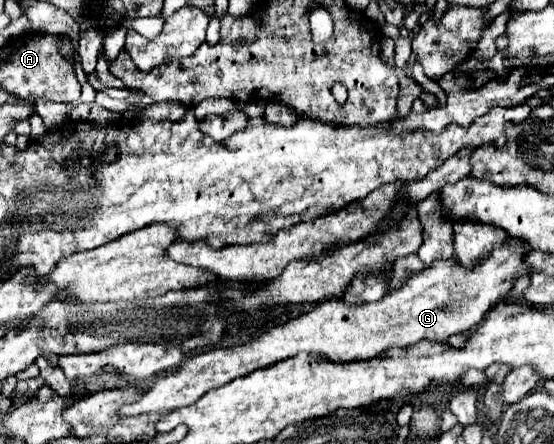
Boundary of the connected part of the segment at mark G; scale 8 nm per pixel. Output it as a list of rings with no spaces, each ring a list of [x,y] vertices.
[[[513,238],[511,246],[503,244],[499,250],[493,250],[491,256],[473,270],[465,270],[453,260],[437,260],[429,268],[415,272],[401,288],[387,292],[375,304],[345,306],[341,298],[325,300],[311,312],[290,319],[287,324],[273,326],[249,342],[215,346],[203,354],[187,358],[175,374],[159,378],[137,402],[125,404],[121,416],[171,412],[189,406],[211,388],[219,388],[239,376],[247,376],[257,368],[271,366],[299,352],[329,356],[329,360],[367,360],[379,356],[389,346],[407,348],[419,340],[447,342],[449,336],[477,326],[485,312],[513,288],[515,274],[529,272],[529,266],[523,260],[525,254],[527,248]]]

